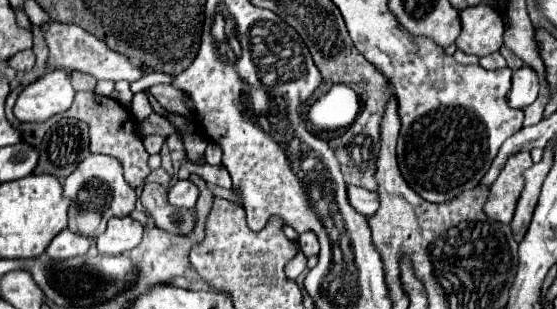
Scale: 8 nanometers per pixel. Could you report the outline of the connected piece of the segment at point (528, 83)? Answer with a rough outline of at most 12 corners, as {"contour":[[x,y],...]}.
{"contour":[[535,70],[513,72],[511,108],[527,108],[539,94]]}

